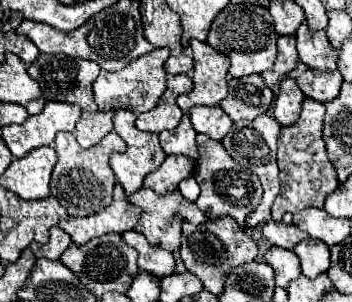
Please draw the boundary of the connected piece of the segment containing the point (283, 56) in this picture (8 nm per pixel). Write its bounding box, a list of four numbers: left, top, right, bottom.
[261,36,297,88]

